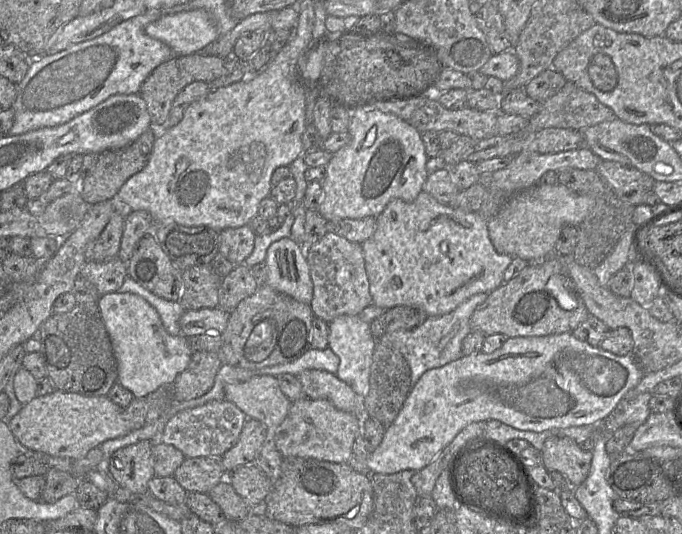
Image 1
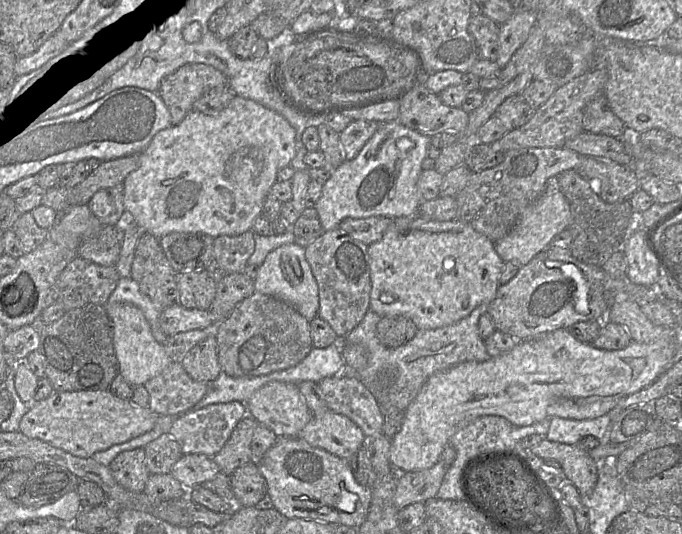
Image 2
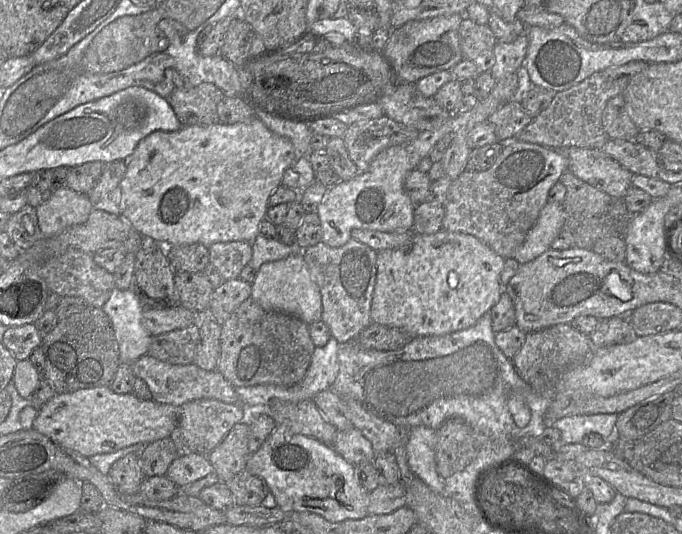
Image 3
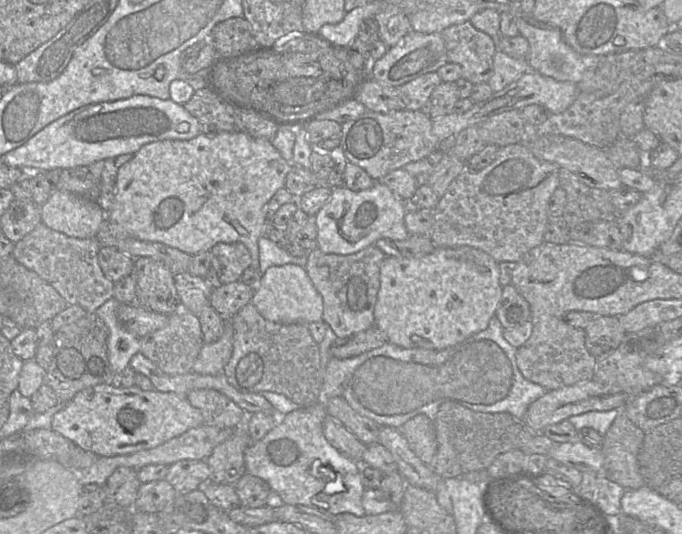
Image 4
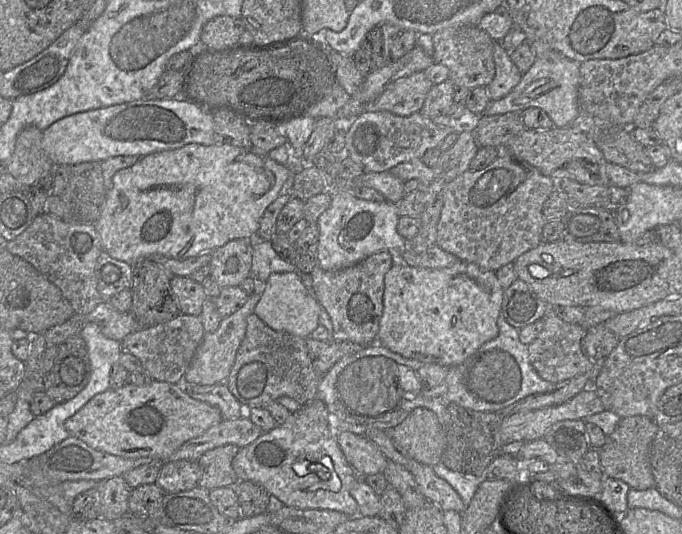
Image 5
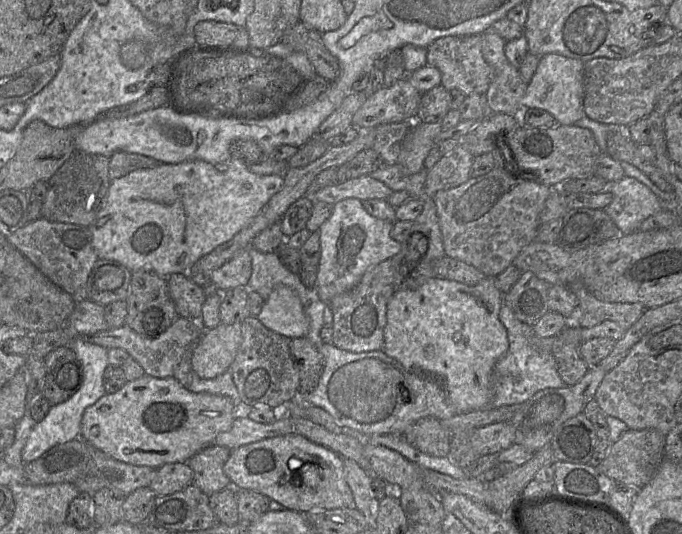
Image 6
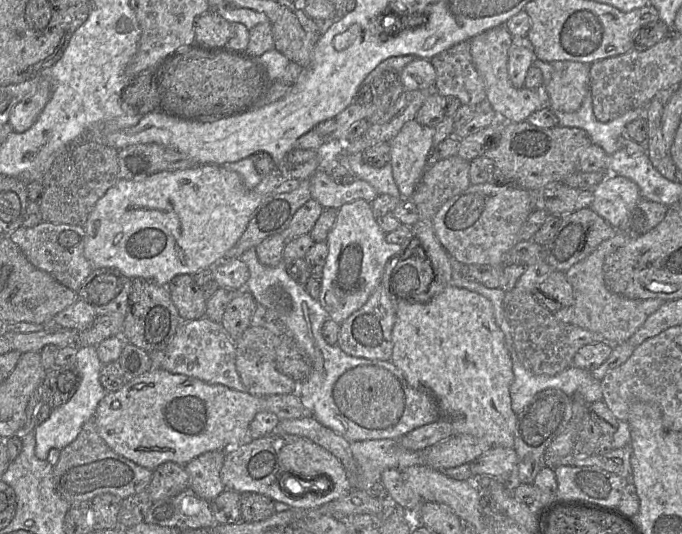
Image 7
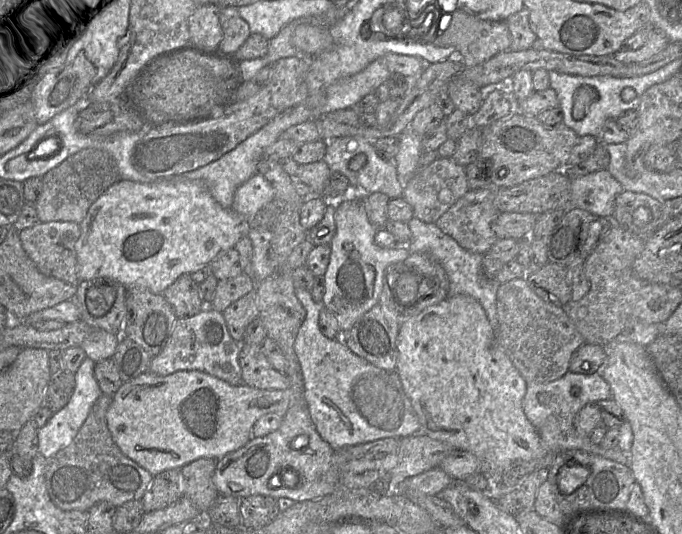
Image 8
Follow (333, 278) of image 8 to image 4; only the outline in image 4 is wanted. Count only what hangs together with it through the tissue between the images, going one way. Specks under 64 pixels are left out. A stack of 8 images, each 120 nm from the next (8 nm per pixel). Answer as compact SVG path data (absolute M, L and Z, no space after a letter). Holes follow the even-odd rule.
M376 181L370 189L352 191L345 186L331 188L331 197L316 214L318 248L327 254L350 255L374 245L382 238L405 240L409 232L404 217L404 200Z

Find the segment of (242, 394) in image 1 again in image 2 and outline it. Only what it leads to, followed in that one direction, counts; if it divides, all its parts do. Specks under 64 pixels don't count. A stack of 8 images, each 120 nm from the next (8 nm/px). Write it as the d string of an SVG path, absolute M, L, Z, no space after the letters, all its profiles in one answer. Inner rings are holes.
M273 381L266 384L254 392L246 406L247 415L272 430L278 438L299 438L299 433L312 417L298 386L286 382Z

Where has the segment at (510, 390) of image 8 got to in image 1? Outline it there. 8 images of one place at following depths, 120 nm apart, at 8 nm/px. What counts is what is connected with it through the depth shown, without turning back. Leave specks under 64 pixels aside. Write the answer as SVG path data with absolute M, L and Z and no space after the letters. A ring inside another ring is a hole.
M421 191L412 202L405 202L401 199L391 200L385 209L376 217L375 232L370 238L365 240L361 246L369 281L369 291L372 297L372 304L384 311L401 305L415 306L422 309L428 317L437 317L448 314L471 296L478 293L490 293L498 288L503 284L503 274L513 259L513 257L509 255L499 254L494 249L489 239L487 221L478 213L443 205L425 191Z

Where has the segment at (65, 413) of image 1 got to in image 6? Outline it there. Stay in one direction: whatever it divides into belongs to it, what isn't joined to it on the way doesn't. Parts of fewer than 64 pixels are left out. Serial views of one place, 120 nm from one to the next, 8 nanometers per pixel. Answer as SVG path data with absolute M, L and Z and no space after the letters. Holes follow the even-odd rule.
M144 374L144 376L133 380L127 381L125 385L112 394L105 394L93 405L87 407L83 413L81 420L81 433L80 437L88 444L101 450L106 455L112 457L115 460L125 462L135 466L147 466L157 469L168 463L175 462L188 462L196 453L204 448L214 445L216 437L223 432L227 432L231 429L235 418L238 416L237 408L233 401L226 396L210 394L210 393L194 393L187 390L175 377L156 378L150 375Z

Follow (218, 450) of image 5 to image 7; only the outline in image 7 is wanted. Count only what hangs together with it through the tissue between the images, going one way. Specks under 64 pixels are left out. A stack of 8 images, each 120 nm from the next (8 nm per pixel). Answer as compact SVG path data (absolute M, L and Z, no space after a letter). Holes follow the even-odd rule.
M210 451L201 454L187 465L189 488L201 498L212 501L226 490L221 480L221 468L225 461L225 451Z

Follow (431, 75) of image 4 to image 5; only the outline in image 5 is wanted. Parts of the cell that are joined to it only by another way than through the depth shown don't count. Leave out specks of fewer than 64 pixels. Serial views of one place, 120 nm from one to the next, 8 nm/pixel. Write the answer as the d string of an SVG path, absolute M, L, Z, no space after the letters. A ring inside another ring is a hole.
M424 71L412 73L390 84L368 110L410 116L421 111L433 85Z

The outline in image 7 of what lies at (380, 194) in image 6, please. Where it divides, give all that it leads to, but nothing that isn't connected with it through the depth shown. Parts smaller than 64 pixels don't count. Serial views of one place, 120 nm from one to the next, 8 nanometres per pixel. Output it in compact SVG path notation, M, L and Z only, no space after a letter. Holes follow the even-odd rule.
M317 169L309 178L311 197L323 208L339 209L342 205L357 199L371 203L378 193L368 182L355 179L347 185L334 182L327 169Z

